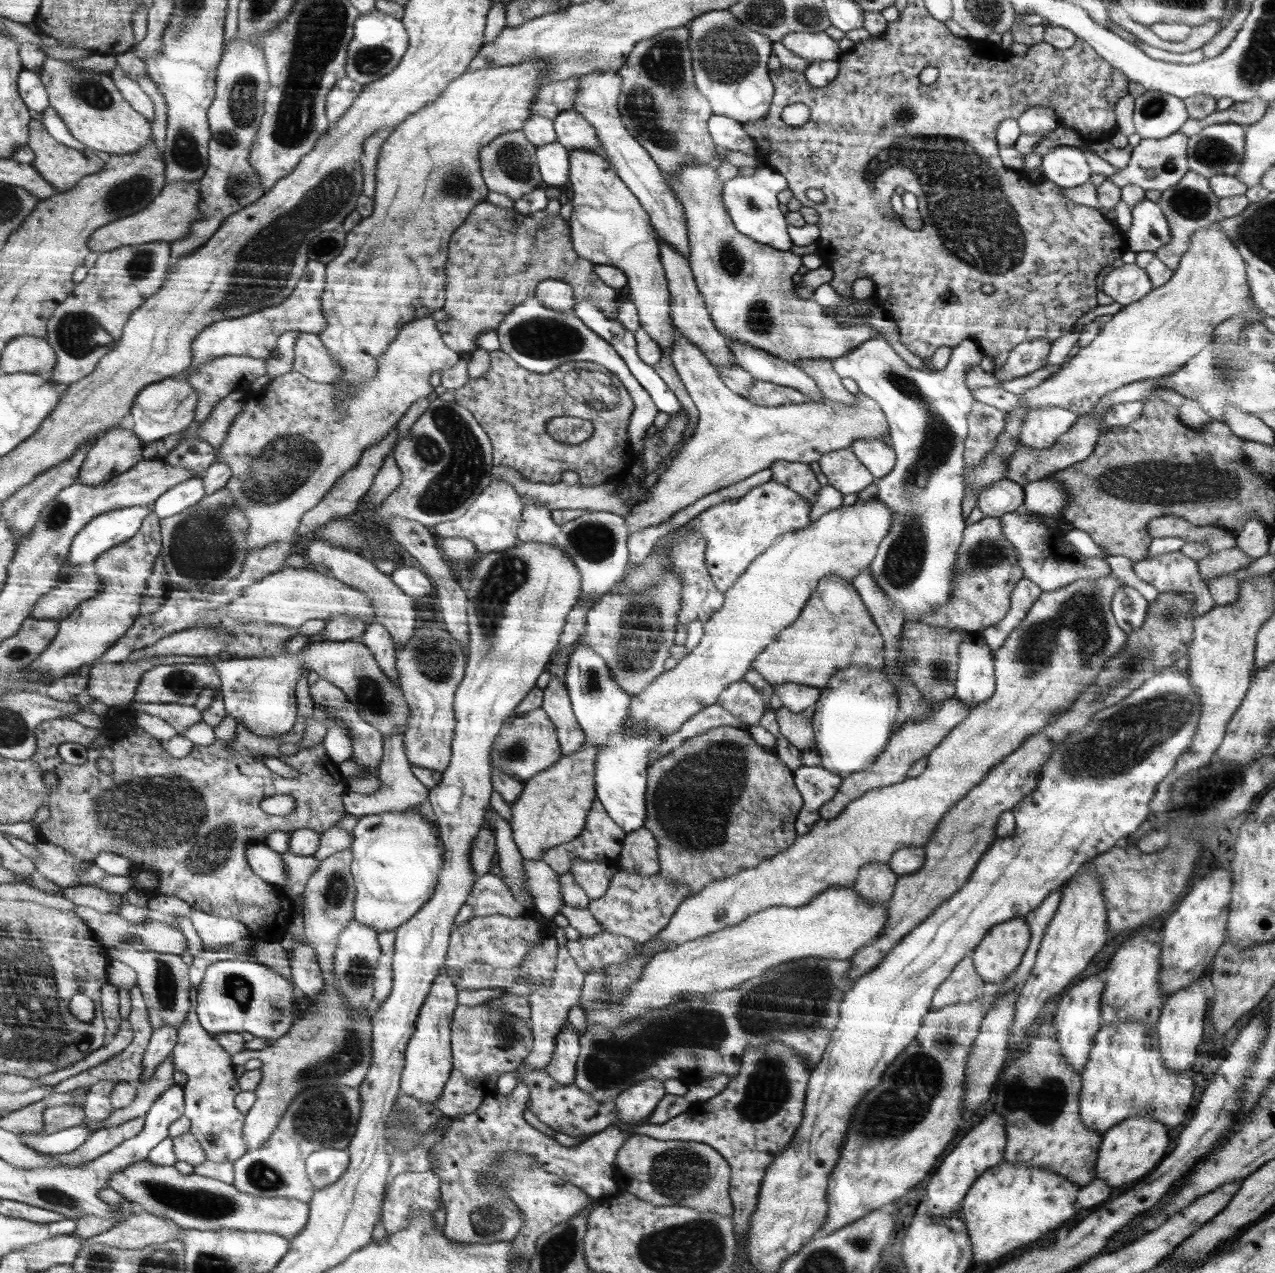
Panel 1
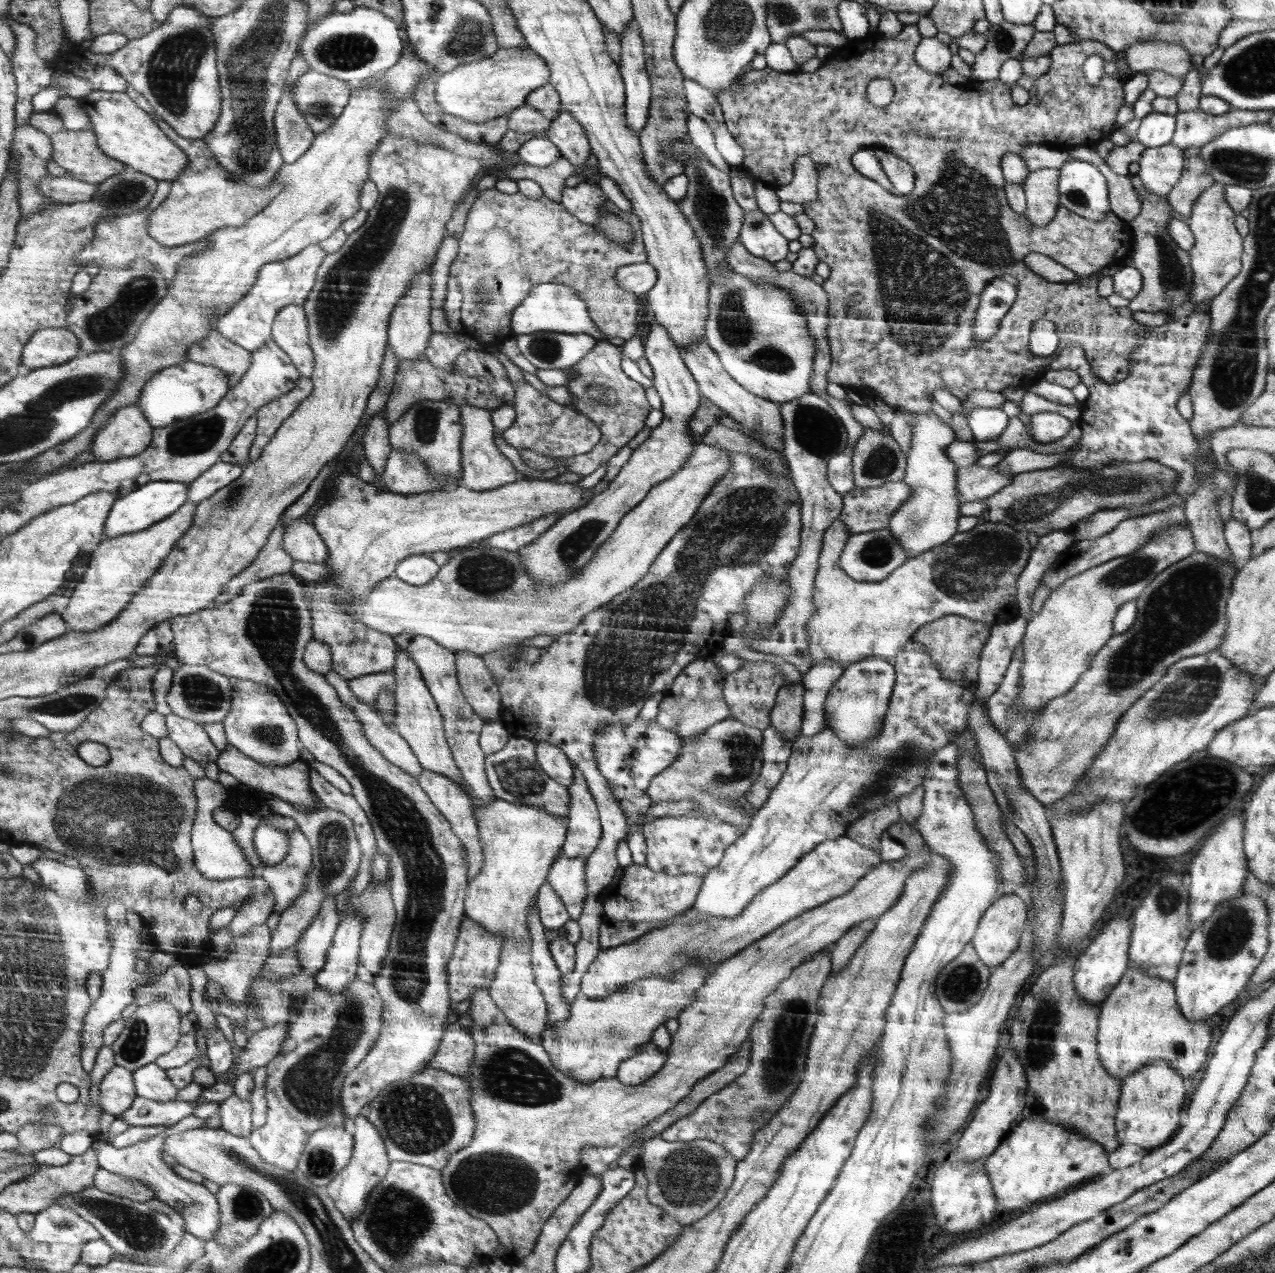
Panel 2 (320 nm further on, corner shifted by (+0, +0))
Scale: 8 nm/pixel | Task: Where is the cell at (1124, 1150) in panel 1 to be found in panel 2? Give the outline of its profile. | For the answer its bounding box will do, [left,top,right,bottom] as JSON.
[1115,1059,1186,1151]

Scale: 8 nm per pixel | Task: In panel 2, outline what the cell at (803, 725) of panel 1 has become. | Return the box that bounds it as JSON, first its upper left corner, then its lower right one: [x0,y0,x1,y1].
[771,682,806,732]

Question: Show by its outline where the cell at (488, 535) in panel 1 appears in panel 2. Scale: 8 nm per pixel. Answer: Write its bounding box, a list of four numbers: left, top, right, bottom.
[459,405,520,491]

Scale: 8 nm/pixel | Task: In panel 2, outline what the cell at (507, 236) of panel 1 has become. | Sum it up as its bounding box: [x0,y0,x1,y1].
[449,187,647,348]

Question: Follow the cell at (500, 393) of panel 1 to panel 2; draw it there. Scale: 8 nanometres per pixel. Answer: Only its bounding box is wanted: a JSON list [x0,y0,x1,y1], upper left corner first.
[518,340,650,477]

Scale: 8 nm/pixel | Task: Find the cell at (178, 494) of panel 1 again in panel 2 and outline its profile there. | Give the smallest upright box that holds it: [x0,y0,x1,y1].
[187,460,243,504]

